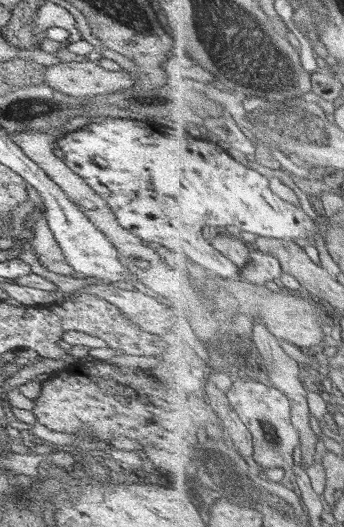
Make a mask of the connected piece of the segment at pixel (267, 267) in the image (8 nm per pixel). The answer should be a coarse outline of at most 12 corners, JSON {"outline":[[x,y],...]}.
{"outline":[[253,248],[240,280],[261,287],[281,278],[282,264]]}

